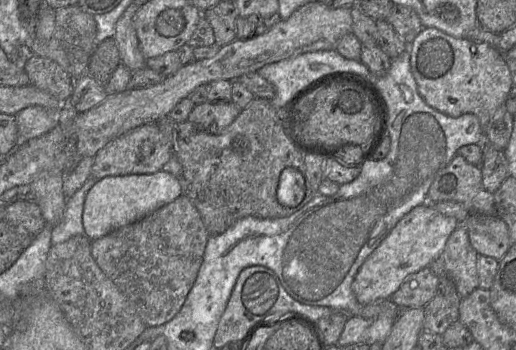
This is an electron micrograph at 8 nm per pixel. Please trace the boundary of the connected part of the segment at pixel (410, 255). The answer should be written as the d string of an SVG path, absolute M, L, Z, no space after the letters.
M429 202L413 208L399 220L358 270L351 286L357 301L364 306L389 299L407 276L441 256L450 235L459 225L455 218L441 214Z

